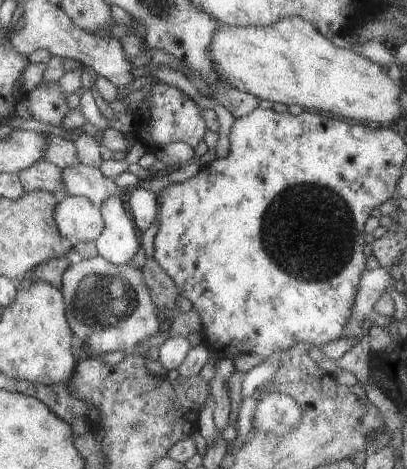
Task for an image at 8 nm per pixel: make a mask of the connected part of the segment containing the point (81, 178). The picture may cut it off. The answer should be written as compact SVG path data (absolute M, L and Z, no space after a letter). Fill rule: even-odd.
M82 163L60 169L59 177L66 195L85 196L96 206L118 190L112 179L102 176L99 167L89 167Z

